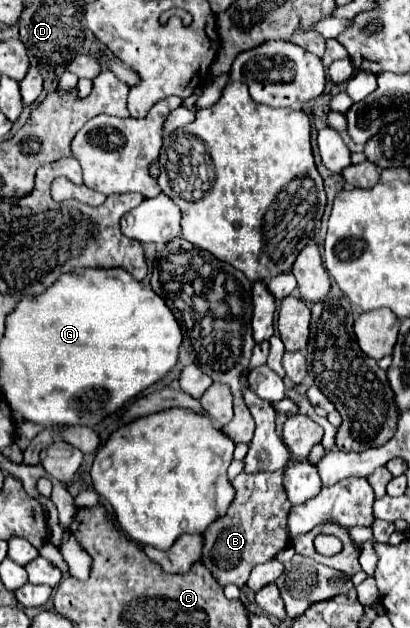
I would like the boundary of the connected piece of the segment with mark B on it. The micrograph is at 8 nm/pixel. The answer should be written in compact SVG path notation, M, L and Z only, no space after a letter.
M285 468L275 472L241 472L233 478L233 488L237 492L227 516L215 520L203 534L205 546L203 546L203 564L213 572L219 584L237 584L239 588L245 586L249 572L261 564L271 560L281 548L289 546L289 536L285 530L287 514L291 508L291 502L287 500L285 488L283 488L283 474Z

